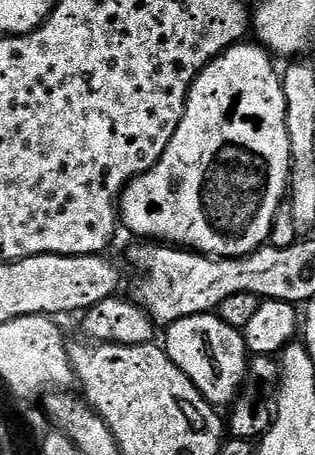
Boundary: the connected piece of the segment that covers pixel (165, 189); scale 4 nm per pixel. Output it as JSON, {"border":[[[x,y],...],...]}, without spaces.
{"border":[[[239,42],[232,48],[227,48],[221,56],[217,56],[207,68],[197,76],[194,80],[193,86],[190,88],[190,97],[186,103],[186,109],[184,110],[184,118],[180,122],[180,126],[176,130],[176,134],[172,134],[172,142],[168,142],[168,146],[164,150],[164,154],[160,159],[149,168],[144,174],[140,174],[135,180],[130,181],[125,188],[122,189],[121,197],[116,205],[120,213],[120,224],[123,229],[127,228],[130,232],[135,232],[136,235],[142,236],[138,238],[145,238],[150,242],[165,242],[170,246],[181,246],[191,252],[198,252],[201,256],[213,256],[220,260],[234,260],[238,256],[251,256],[256,249],[263,247],[267,243],[266,240],[270,236],[270,231],[276,228],[276,221],[278,219],[278,213],[283,207],[284,201],[288,196],[288,185],[290,183],[290,143],[288,142],[288,126],[286,125],[286,103],[284,102],[284,90],[282,89],[282,78],[279,69],[274,69],[275,61],[272,59],[271,53],[267,52],[265,48],[259,46],[254,42]]]}

